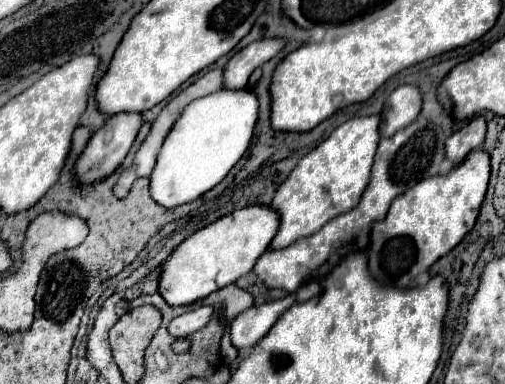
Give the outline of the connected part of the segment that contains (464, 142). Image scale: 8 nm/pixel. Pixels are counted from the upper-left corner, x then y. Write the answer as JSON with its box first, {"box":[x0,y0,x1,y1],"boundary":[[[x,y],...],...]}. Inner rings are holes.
{"box":[445,117,485,165],"boundary":[[[477,117],[473,121],[469,121],[463,129],[459,129],[457,133],[453,133],[447,141],[445,141],[445,157],[449,161],[453,161],[455,165],[459,165],[473,149],[479,149],[485,141],[485,119]]]}

